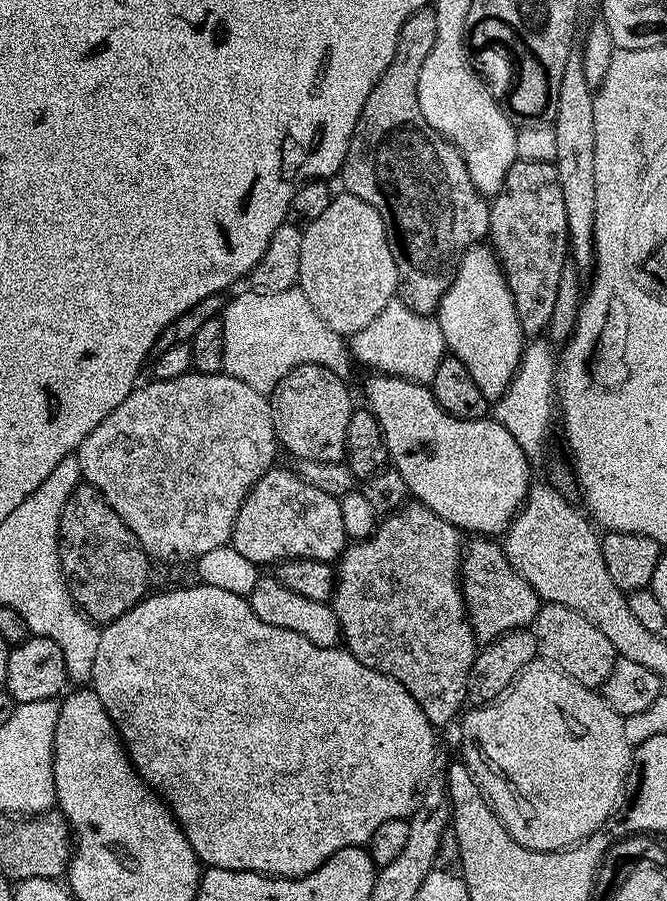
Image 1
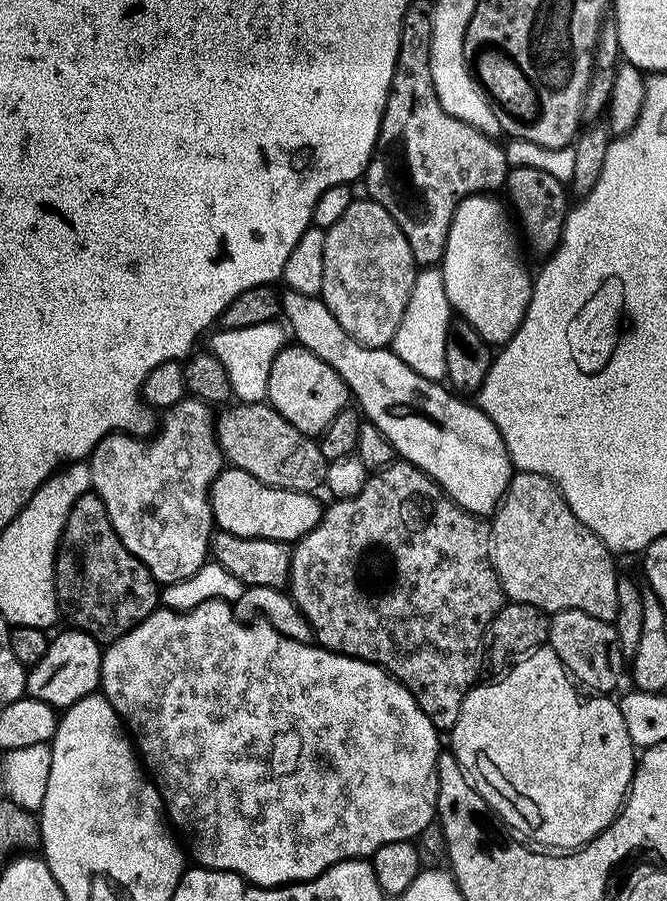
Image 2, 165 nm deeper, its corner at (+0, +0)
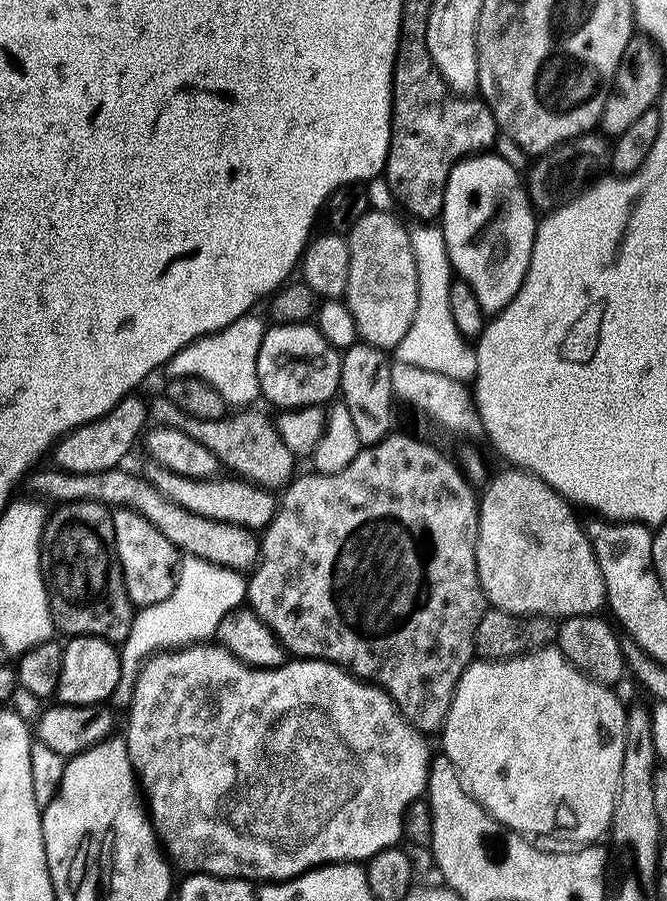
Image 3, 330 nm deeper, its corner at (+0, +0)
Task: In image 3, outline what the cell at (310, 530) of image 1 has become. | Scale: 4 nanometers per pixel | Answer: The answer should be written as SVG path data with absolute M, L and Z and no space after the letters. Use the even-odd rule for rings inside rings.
M155 462L149 463L146 479L156 487L166 500L173 500L178 506L184 506L202 518L214 518L227 524L237 524L243 528L263 530L276 516L278 500L269 489L259 487L243 478L209 478L195 480L189 476L180 476L169 468Z

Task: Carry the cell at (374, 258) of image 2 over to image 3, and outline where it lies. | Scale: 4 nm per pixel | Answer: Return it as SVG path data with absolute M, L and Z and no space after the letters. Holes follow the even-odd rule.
M369 209L346 236L351 258L344 301L355 320L355 333L361 341L385 350L394 350L398 342L406 336L410 323L414 320L418 302L417 266L413 244L409 238L410 230L395 216L392 212Z

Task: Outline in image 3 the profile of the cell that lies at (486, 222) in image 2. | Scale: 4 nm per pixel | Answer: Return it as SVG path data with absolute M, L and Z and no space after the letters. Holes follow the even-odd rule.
M477 154L458 161L450 170L444 209L440 211L438 224L444 230L444 241L453 273L465 280L470 290L474 290L474 298L478 298L484 313L501 312L512 301L514 294L518 294L530 266L537 223L538 216L528 198L525 181L518 169L510 166L510 162L495 154Z

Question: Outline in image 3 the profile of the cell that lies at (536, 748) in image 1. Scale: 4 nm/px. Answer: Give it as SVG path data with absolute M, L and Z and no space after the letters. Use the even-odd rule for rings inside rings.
M549 646L547 648L538 648L534 652L526 652L522 656L514 656L511 660L489 660L487 658L473 659L472 663L468 665L468 669L462 674L462 678L458 682L458 686L454 690L454 698L452 699L452 705L448 711L448 717L444 720L444 726L442 729L442 737L444 736L444 748L442 748L443 755L450 758L450 762L456 767L456 771L460 773L460 779L466 785L469 792L472 793L472 797L482 805L484 809L491 814L493 818L499 820L501 824L506 828L511 828L514 832L521 834L527 834L529 837L537 838L536 836L552 836L557 832L564 840L573 840L573 845L576 846L588 846L596 840L600 835L607 833L612 827L612 815L614 814L614 806L616 805L616 791L620 785L620 771L622 770L622 750L624 749L624 727L626 726L626 718L628 713L625 705L620 705L620 700L615 696L613 689L606 684L600 684L597 680L591 680L584 673L576 669L570 661L565 658L560 652L559 647Z

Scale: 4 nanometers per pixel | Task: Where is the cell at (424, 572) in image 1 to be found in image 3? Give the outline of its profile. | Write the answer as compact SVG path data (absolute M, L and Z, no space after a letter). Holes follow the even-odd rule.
M393 430L389 436L382 438L382 442L361 447L360 453L354 458L354 462L350 462L350 466L346 466L346 470L338 470L334 474L322 474L315 470L309 471L309 473L309 476L297 475L292 483L283 489L282 495L284 497L282 495L279 497L275 518L268 523L267 528L263 529L260 536L260 558L256 567L251 569L246 580L247 607L251 608L254 614L258 614L258 618L262 623L280 639L280 644L283 646L285 653L306 660L325 660L331 664L336 664L346 672L352 673L360 680L367 680L369 684L375 684L376 687L382 688L388 693L391 700L396 703L396 709L409 724L413 724L415 728L419 728L425 734L439 733L443 729L445 718L448 717L448 711L454 698L454 690L458 686L462 674L468 669L468 665L472 663L477 655L476 631L478 630L478 622L482 622L486 611L484 591L480 585L478 566L476 565L476 543L478 542L478 522L480 521L478 492L471 488L473 485L470 483L468 476L462 471L460 464L456 465L446 453L439 452L434 445L427 444L426 441L419 440L416 436L407 436L406 433L400 432L400 430Z

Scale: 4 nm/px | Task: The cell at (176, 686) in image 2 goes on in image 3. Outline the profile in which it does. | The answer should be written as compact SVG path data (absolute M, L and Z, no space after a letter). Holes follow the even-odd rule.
M201 642L199 644L189 644L175 650L165 650L157 652L148 657L140 665L139 672L136 673L136 679L131 685L132 705L128 708L128 732L126 739L128 741L128 753L132 769L136 771L138 783L146 797L146 807L152 817L152 827L156 829L156 835L160 837L161 845L170 857L171 863L177 869L181 868L181 873L195 874L204 872L207 876L222 876L225 878L239 878L253 882L279 882L290 880L293 876L301 876L304 872L309 872L311 868L319 868L326 864L337 862L367 862L372 856L378 854L383 848L391 848L401 843L404 835L403 820L407 808L413 800L421 799L425 795L428 787L428 765L430 763L430 751L425 733L401 716L396 703L391 700L388 693L375 684L369 684L367 680L360 680L352 673L344 671L336 664L331 664L325 660L306 660L303 658L292 658L287 662L279 664L277 668L252 668L249 664L243 664L230 650L226 650L218 642Z

